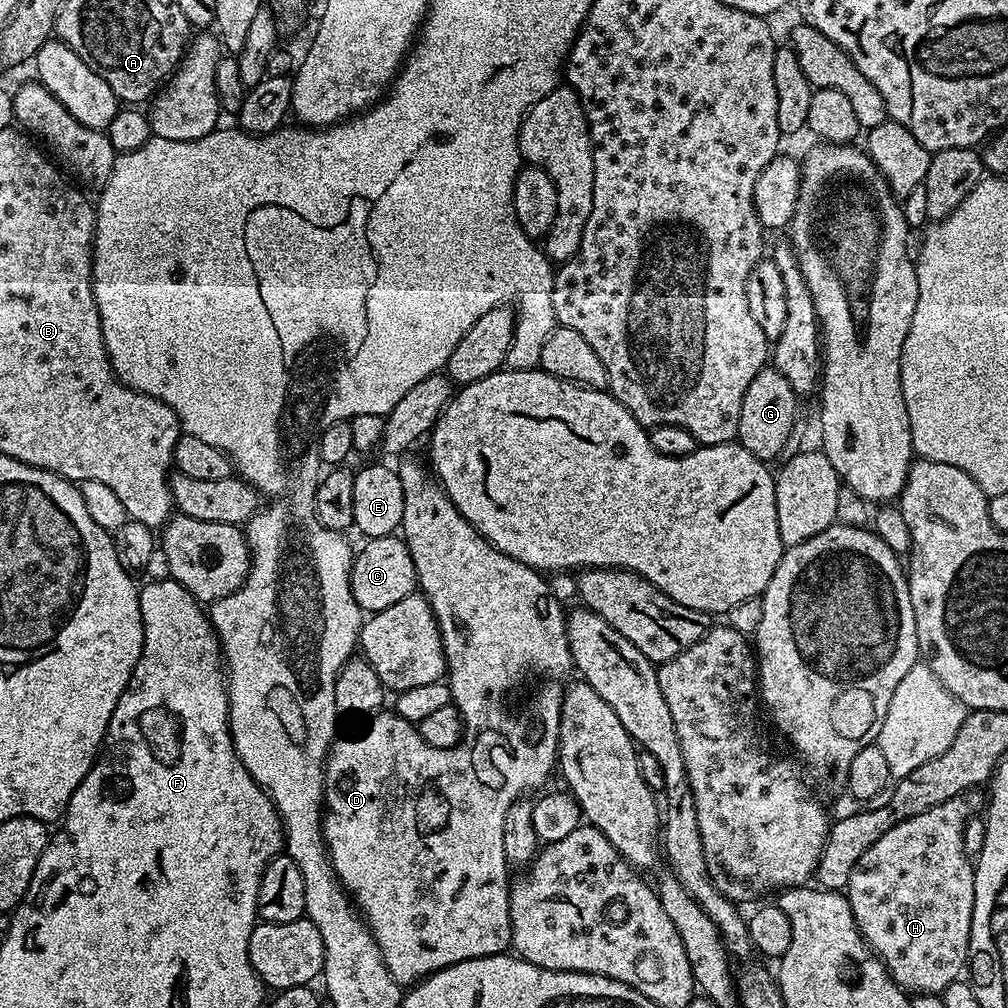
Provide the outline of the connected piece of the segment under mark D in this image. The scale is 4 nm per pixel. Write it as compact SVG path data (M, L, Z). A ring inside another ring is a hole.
M405 459L404 465L399 465L398 471L402 482L402 493L405 495L405 512L401 520L400 528L402 529L403 539L408 541L408 549L410 550L410 558L414 558L414 566L416 567L416 582L419 591L428 600L428 605L432 607L432 612L436 616L436 620L440 623L440 634L444 637L444 652L472 652L472 664L476 664L476 684L468 684L468 717L462 721L462 738L453 748L435 748L430 746L422 738L419 727L411 724L409 720L404 720L401 716L397 716L395 711L380 710L375 713L367 721L368 729L365 730L361 736L348 736L337 739L332 747L328 749L328 759L324 770L324 806L326 811L322 816L322 823L324 825L324 846L328 849L328 860L332 863L332 868L336 872L336 879L339 880L341 886L344 887L345 892L348 893L351 903L358 909L359 915L363 916L364 923L372 931L372 937L378 942L382 958L386 962L386 966L390 970L390 974L396 979L397 984L401 986L411 986L424 979L425 976L432 976L434 973L454 966L463 960L473 960L474 958L482 958L483 956L498 956L509 951L512 942L512 923L510 922L510 906L508 905L508 894L510 891L510 865L508 859L504 857L504 827L506 826L506 812L510 810L510 806L514 806L514 802L521 799L525 794L532 794L528 792L539 793L545 787L544 783L551 778L552 772L554 776L554 769L558 764L558 753L560 751L560 711L564 705L564 689L566 681L569 679L568 671L573 671L574 665L572 663L572 654L570 646L568 645L568 621L566 619L565 605L558 603L554 598L554 594L550 590L547 579L536 569L526 566L522 562L518 562L514 558L510 558L506 554L502 554L493 546L484 536L481 536L476 531L474 526L470 526L470 522L466 522L466 518L462 518L462 514L454 506L454 502L448 500L448 496L444 492L444 487L440 485L440 481L435 479L433 473L427 467L424 468L416 460Z

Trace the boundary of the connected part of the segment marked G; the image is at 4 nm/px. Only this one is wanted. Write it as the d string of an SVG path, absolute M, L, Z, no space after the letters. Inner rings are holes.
M766 366L754 374L754 382L746 386L746 394L742 398L742 414L738 414L736 440L759 460L772 462L775 456L783 457L784 447L796 428L796 400L798 393L790 386L790 382L782 378L775 366Z

